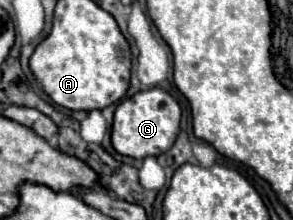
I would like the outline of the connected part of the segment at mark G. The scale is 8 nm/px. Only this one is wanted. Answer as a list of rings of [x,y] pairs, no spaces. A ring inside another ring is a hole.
[[[153,87],[147,91],[139,91],[129,99],[123,99],[117,105],[115,119],[113,119],[113,131],[111,131],[111,143],[117,153],[145,159],[149,155],[161,155],[165,153],[177,139],[181,125],[181,107],[179,103],[163,89]]]

